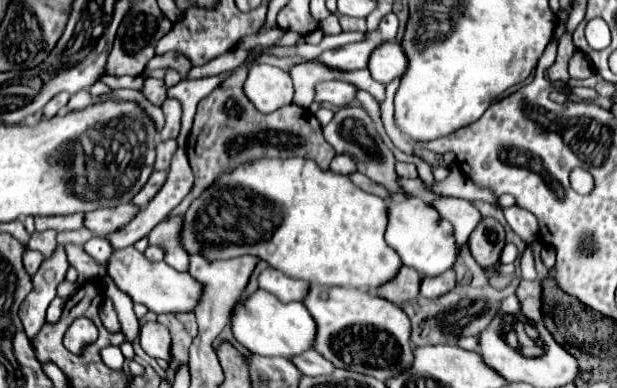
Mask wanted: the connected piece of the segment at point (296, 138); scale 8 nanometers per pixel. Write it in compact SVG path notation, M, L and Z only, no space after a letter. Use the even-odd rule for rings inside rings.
M239 68L219 88L215 88L207 98L199 102L193 130L187 138L187 156L195 174L195 184L171 214L185 212L191 206L191 200L195 200L195 196L201 196L205 188L209 188L219 176L251 160L297 156L297 158L309 158L317 162L319 168L325 168L325 170L329 168L329 162L333 160L335 150L323 138L321 124L317 128L315 118L305 108L299 108L297 104L289 104L273 114L261 114L251 104L251 100L247 100L243 92L245 78L247 78L245 68ZM317 134L319 134L319 140L317 140Z

